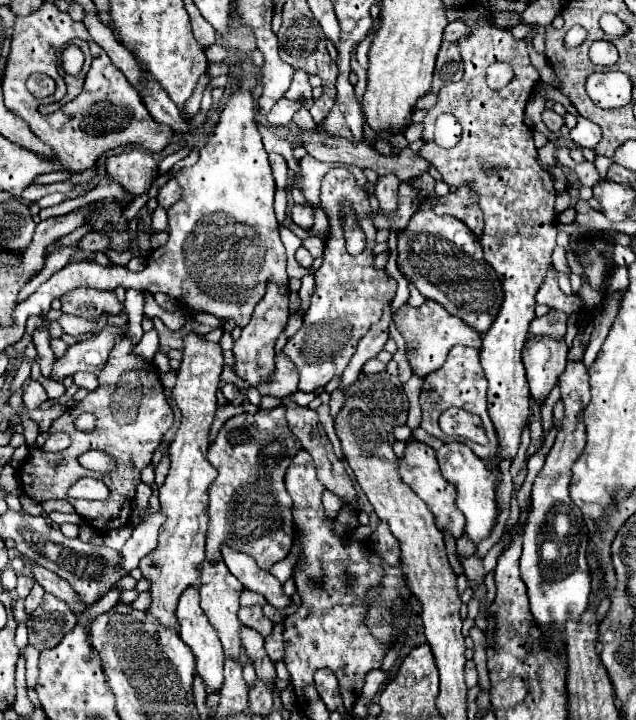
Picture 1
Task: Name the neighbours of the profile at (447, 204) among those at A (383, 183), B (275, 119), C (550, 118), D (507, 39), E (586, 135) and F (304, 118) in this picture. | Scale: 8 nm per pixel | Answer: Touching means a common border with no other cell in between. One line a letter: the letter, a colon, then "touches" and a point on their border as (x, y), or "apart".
A: apart
B: apart
C: apart
D: touches (477, 203)
E: apart
F: apart

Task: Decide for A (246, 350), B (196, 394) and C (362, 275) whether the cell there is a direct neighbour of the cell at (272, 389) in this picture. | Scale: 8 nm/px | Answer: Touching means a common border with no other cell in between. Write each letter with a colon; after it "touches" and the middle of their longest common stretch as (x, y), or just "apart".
A: touches (274, 361)
B: apart
C: touches (292, 362)

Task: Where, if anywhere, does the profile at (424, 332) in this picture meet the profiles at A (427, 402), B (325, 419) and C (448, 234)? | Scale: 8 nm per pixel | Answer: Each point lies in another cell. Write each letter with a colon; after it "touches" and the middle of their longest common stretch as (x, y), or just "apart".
A: touches (447, 356)
B: apart
C: touches (454, 315)

